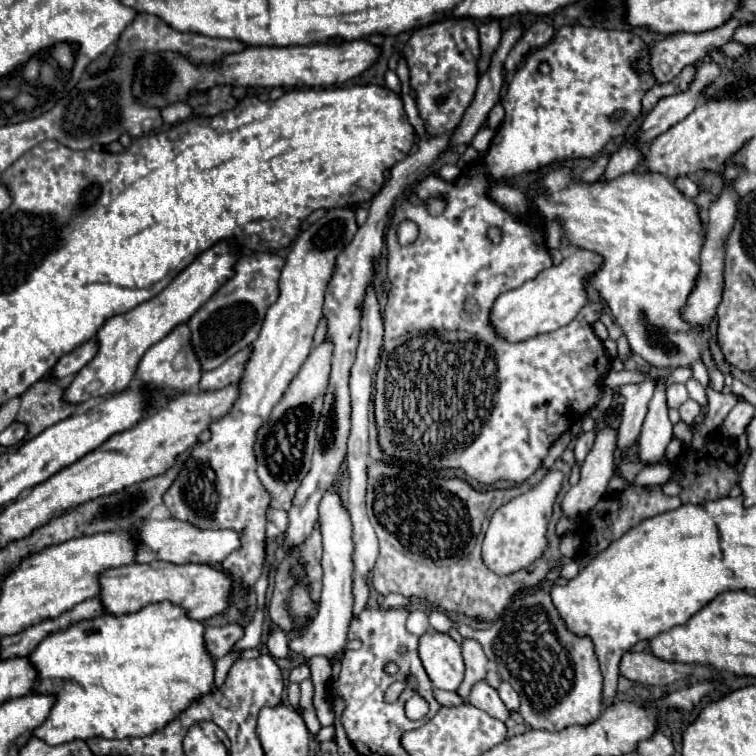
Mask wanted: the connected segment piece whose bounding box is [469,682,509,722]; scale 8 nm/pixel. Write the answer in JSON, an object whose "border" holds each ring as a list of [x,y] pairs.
{"border":[[[479,682],[473,686],[473,690],[469,694],[469,702],[473,706],[477,706],[479,710],[487,712],[491,718],[497,718],[501,722],[505,722],[509,718],[509,710],[505,708],[503,700],[499,700],[497,690],[491,688],[487,682]]]}

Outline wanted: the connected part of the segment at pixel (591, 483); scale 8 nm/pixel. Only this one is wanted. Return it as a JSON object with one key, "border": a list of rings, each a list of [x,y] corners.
{"border":[[[605,426],[597,434],[595,446],[581,466],[579,484],[573,486],[561,502],[561,512],[565,518],[577,518],[581,516],[581,512],[589,512],[603,498],[603,494],[607,494],[607,484],[615,474],[613,470],[615,440],[617,432],[609,426]]]}

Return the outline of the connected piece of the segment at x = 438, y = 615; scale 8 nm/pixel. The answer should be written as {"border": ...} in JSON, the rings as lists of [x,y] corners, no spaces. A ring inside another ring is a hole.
{"border":[[[437,610],[437,612],[431,612],[429,624],[431,624],[433,630],[447,634],[447,632],[455,626],[455,620],[453,620],[451,616],[447,616],[447,612],[439,612],[439,610]]]}

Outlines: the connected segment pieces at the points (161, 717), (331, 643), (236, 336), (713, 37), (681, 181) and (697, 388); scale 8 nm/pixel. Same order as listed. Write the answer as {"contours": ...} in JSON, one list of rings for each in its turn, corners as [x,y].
{"contours":[[[[171,602],[149,604],[135,614],[107,614],[73,624],[65,632],[47,636],[29,654],[29,660],[39,674],[35,692],[57,696],[49,718],[33,732],[33,736],[47,744],[63,744],[75,738],[89,740],[97,736],[107,740],[151,736],[163,730],[193,702],[215,692],[215,660],[205,644],[205,626],[189,618],[185,608]]],[[[331,490],[325,492],[321,504],[319,504],[319,522],[321,522],[321,534],[323,534],[323,592],[319,602],[319,612],[311,620],[311,626],[301,638],[291,638],[289,646],[295,646],[295,652],[313,652],[323,658],[327,658],[331,664],[335,664],[347,646],[347,630],[351,622],[351,608],[353,608],[353,596],[351,596],[351,582],[353,582],[353,542],[351,542],[351,520],[349,512],[345,510],[341,496],[333,494]]],[[[257,252],[251,256],[241,256],[235,264],[235,276],[227,280],[203,308],[199,308],[187,322],[193,332],[193,348],[201,360],[203,370],[213,370],[239,352],[251,346],[261,330],[267,308],[279,296],[279,274],[285,260],[273,252]]],[[[733,16],[731,20],[727,20],[723,26],[715,28],[715,30],[707,30],[707,32],[701,32],[701,34],[681,32],[681,34],[665,36],[665,38],[661,38],[659,42],[651,44],[651,46],[649,46],[649,52],[651,52],[651,70],[653,70],[655,80],[657,80],[659,84],[673,82],[673,78],[677,78],[679,72],[681,72],[687,64],[697,64],[697,62],[701,62],[707,54],[715,52],[715,48],[719,50],[721,46],[725,46],[727,42],[731,42],[731,34],[733,34],[739,26],[747,26],[747,24],[751,24],[749,18],[737,18],[737,16]]],[[[689,176],[677,178],[677,180],[675,180],[675,186],[677,186],[687,198],[697,198],[697,196],[699,196],[699,186],[697,186]]],[[[689,378],[689,380],[687,380],[687,390],[689,390],[689,398],[693,398],[695,402],[699,402],[701,406],[707,406],[707,404],[709,404],[709,402],[707,402],[707,396],[705,396],[705,390],[703,390],[703,386],[699,384],[699,380]]]]}

